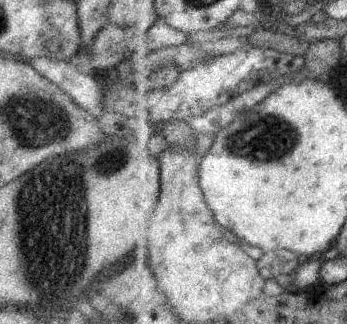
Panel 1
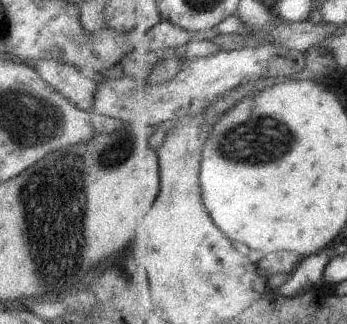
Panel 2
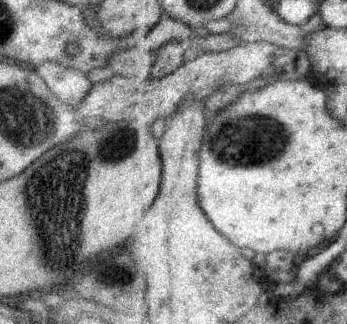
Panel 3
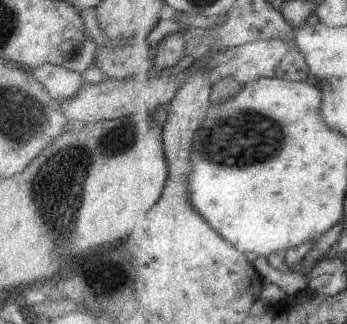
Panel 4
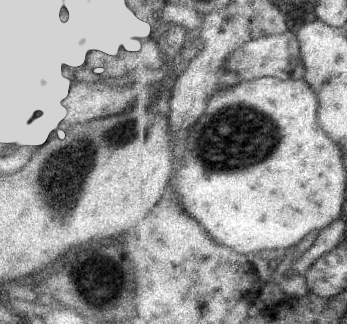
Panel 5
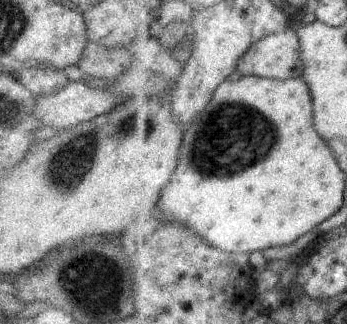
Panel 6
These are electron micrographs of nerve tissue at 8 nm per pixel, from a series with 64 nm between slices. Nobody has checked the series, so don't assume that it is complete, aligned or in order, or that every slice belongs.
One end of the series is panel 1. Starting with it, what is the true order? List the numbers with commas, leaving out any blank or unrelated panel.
1, 2, 3, 4, 5, 6

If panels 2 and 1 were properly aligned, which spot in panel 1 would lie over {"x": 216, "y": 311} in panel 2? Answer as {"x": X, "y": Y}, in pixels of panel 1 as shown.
{"x": 216, "y": 311}

